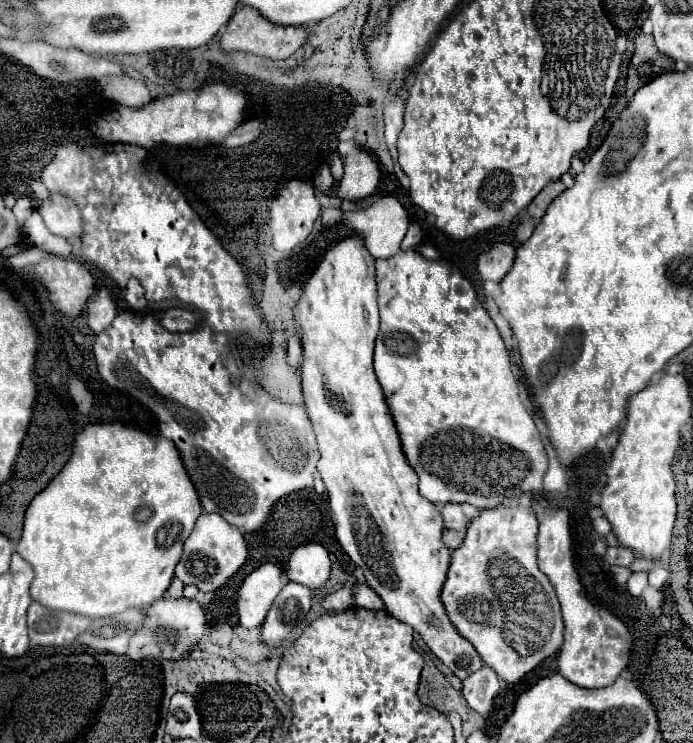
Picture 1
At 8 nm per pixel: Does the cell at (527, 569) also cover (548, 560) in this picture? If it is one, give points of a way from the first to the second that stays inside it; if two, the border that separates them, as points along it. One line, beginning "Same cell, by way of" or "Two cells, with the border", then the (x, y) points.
Two cells, with the border (532, 506), (539, 520), (537, 541), (538, 566), (550, 579), (555, 588), (564, 621), (564, 640)

